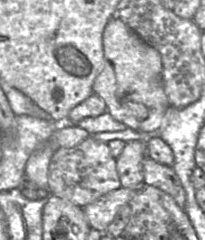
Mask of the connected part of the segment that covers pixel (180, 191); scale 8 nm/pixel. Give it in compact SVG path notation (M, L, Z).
M146 156L143 159L143 174L144 184L165 191L184 209L186 193L178 175L171 166L160 164Z

